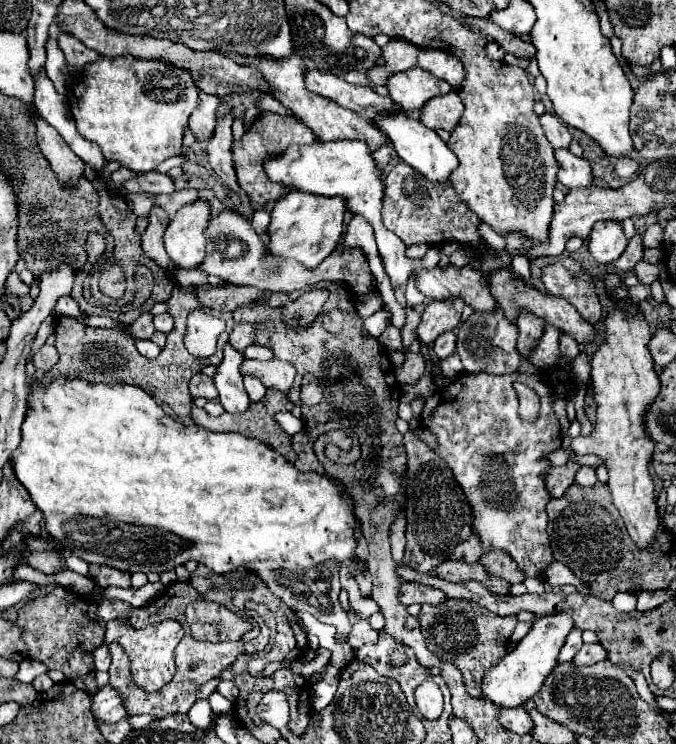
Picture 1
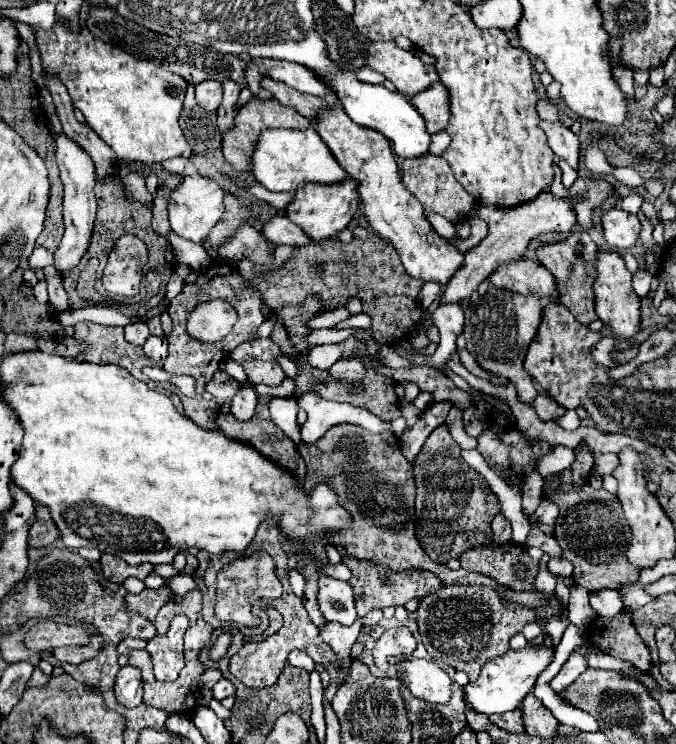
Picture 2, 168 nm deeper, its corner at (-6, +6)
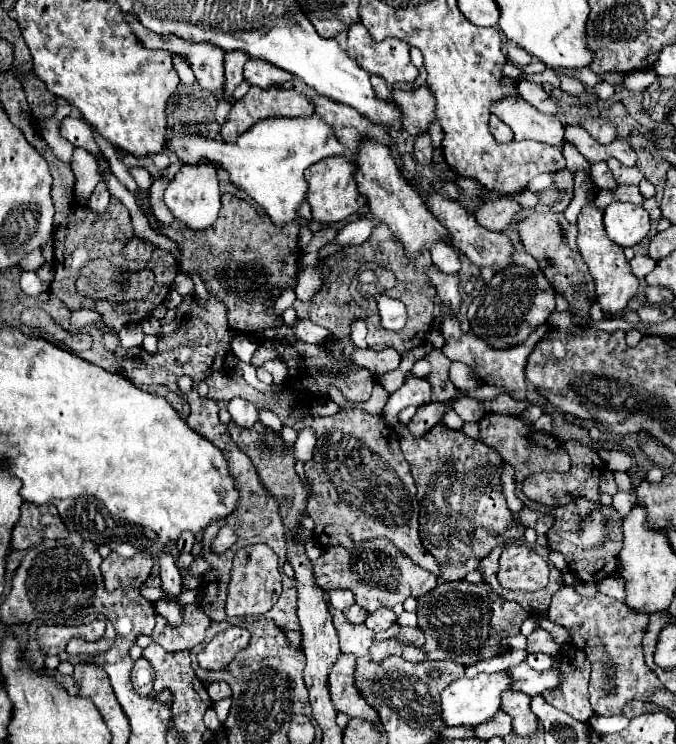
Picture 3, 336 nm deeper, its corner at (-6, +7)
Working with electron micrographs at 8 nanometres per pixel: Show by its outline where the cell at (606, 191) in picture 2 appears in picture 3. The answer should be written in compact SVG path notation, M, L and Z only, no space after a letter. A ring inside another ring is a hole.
M619 161L611 163L611 173L617 185L639 185L643 179L643 173L637 167L625 167Z

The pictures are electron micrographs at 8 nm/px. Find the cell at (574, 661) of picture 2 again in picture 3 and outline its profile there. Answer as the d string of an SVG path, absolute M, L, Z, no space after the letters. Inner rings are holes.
M521 661L517 667L509 669L511 677L513 677L513 689L527 693L531 697L543 695L545 691L549 691L551 687L557 687L561 683L561 673L555 669L549 671L535 671L527 665L527 661Z

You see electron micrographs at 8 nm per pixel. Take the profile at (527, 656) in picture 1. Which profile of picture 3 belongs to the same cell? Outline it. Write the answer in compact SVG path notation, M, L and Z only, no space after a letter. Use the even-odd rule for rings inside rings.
M499 671L499 673L479 673L473 679L461 677L453 681L449 687L443 689L441 693L441 707L443 707L443 721L453 727L453 725L479 725L495 717L495 713L501 709L501 695L503 691L511 689L513 677L509 671Z

